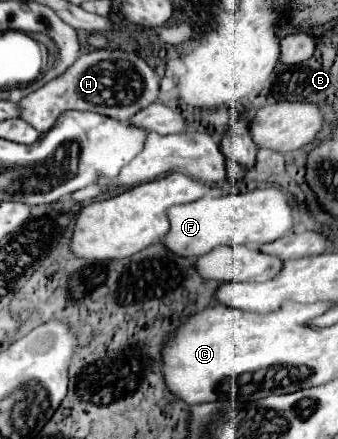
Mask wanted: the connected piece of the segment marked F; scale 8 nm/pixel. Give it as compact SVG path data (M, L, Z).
M266 187L176 205L170 209L170 233L166 233L162 243L170 253L178 253L178 257L200 257L218 245L264 245L280 239L290 229L292 209L284 193L276 187Z

